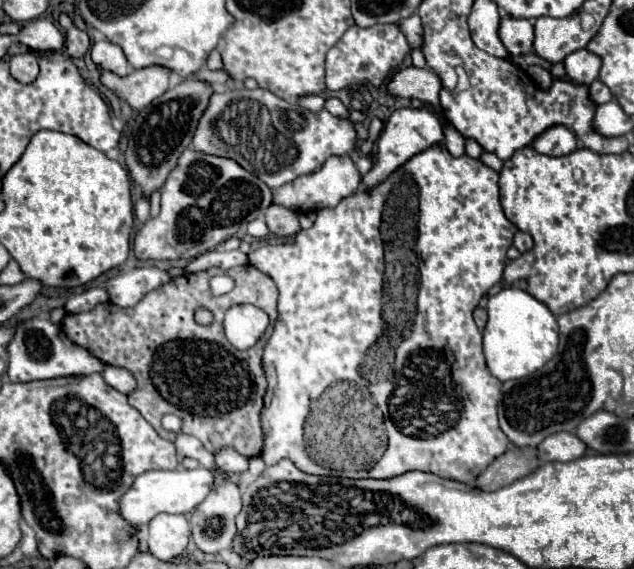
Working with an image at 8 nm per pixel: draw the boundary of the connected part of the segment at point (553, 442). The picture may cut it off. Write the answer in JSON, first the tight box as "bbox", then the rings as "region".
{"bbox":[537,432,587,462],"region":[[[569,432],[569,434],[551,434],[549,438],[545,438],[545,442],[541,442],[541,446],[537,446],[537,450],[541,462],[553,460],[569,462],[583,456],[587,446],[573,432]]]}

